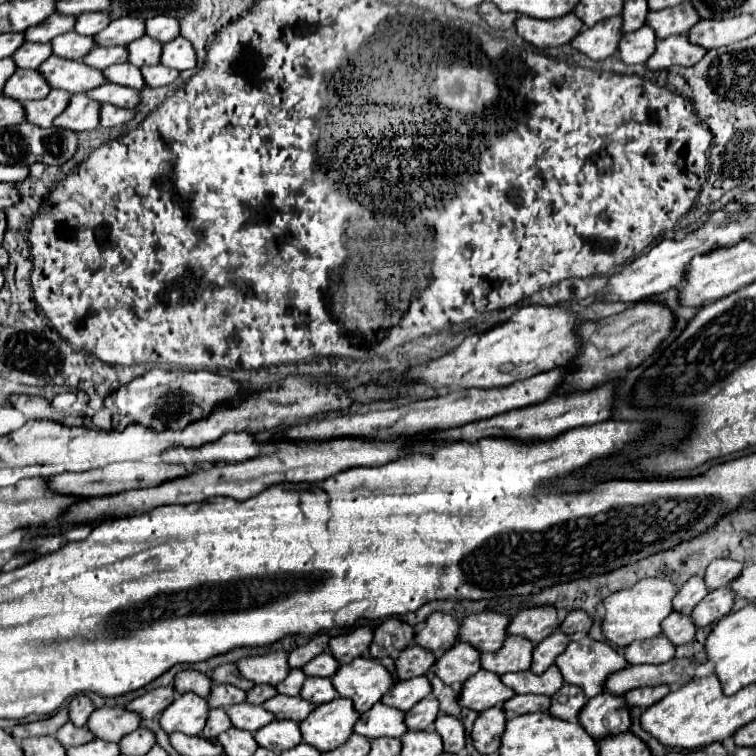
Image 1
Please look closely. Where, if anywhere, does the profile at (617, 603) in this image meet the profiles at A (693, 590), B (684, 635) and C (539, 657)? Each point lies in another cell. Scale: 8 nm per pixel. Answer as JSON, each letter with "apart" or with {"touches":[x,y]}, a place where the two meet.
{"A":{"touches":[672,600]},"B":{"touches":[662,621]},"C":"apart"}

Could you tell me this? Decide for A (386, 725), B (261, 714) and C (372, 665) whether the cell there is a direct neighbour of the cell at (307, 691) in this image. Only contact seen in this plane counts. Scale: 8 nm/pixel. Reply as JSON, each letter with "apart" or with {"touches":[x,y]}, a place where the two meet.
{"A":"apart","B":"apart","C":{"touches":[333,687]}}

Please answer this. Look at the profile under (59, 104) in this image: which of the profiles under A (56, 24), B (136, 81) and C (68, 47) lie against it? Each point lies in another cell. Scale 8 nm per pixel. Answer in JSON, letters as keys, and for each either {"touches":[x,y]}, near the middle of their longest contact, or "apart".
{"A":"apart","B":"apart","C":"apart"}

